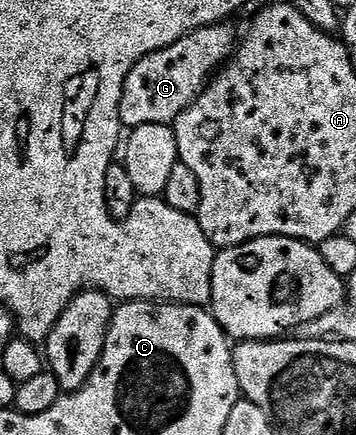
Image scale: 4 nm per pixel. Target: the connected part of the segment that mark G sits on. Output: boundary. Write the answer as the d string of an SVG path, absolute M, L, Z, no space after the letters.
M221 22L199 28L178 42L137 60L125 78L120 98L121 125L128 130L147 124L171 125L203 92L213 73L231 57L238 43L238 32L230 25Z

